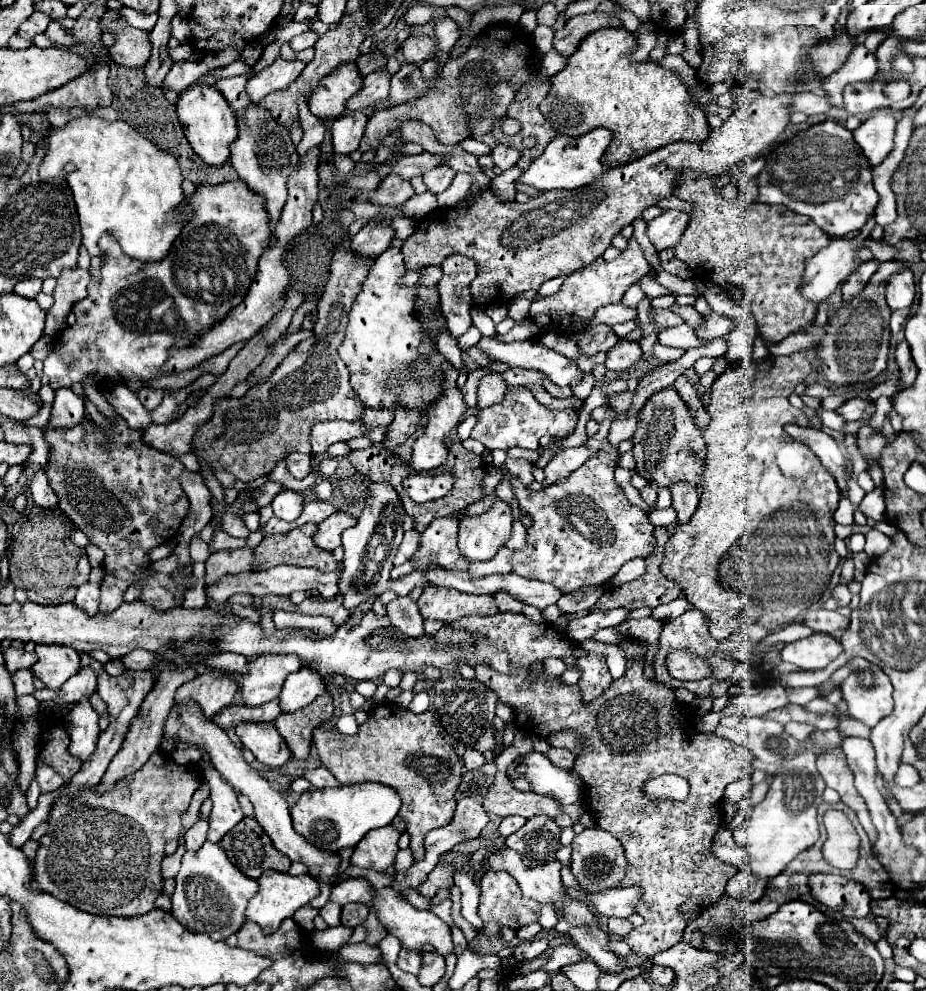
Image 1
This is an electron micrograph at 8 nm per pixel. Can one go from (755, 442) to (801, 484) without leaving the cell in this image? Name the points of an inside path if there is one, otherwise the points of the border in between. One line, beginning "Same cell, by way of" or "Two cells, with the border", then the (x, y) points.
Same cell, by way of (774, 470), (785, 483)

